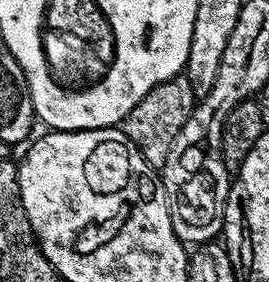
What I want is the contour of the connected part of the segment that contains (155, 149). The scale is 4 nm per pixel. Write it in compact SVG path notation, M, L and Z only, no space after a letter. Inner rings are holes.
M187 75L171 76L166 82L151 88L143 98L126 114L122 127L130 142L138 146L142 158L153 170L163 169L166 157L170 154L170 146L174 143L178 130L186 126L186 118L190 118L193 108L198 103L194 86L189 82Z

